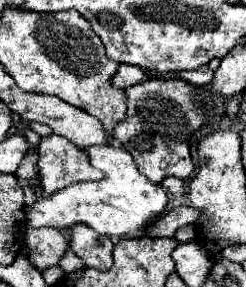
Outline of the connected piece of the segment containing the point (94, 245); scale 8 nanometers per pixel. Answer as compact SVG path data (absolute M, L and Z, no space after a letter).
M87 225L71 227L71 251L83 259L85 267L109 271L113 265L113 241Z

